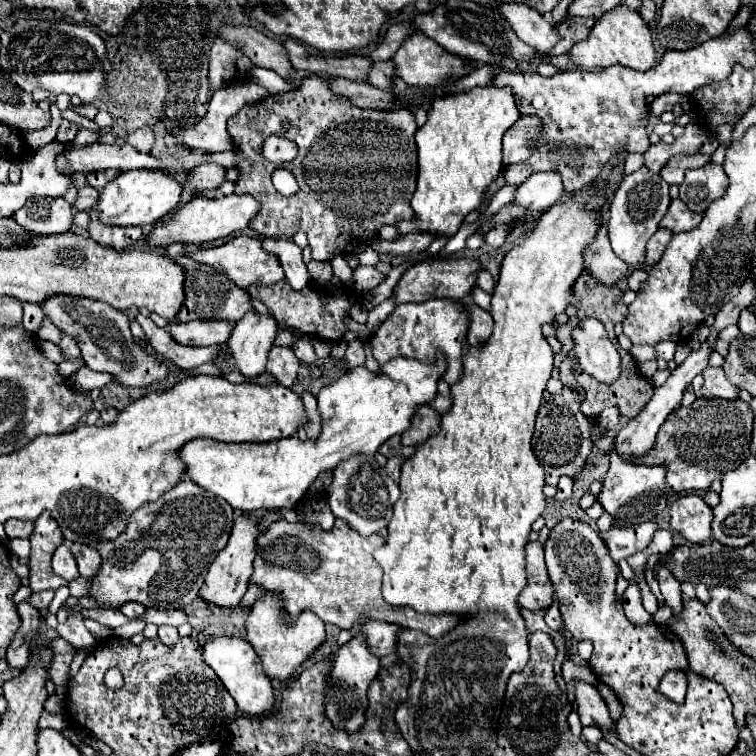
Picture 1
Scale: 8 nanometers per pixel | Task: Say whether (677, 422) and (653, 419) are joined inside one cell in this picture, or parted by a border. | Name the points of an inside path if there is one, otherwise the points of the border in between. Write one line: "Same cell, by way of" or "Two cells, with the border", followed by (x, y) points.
Two cells, with the border (630, 460), (631, 457), (640, 457), (647, 454), (648, 450), (653, 448), (662, 424), (664, 424), (672, 412), (677, 410)

